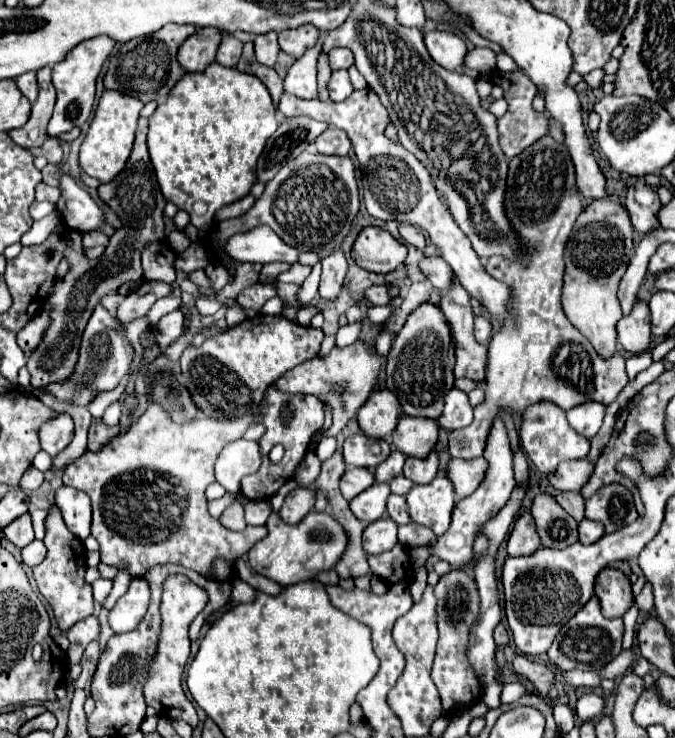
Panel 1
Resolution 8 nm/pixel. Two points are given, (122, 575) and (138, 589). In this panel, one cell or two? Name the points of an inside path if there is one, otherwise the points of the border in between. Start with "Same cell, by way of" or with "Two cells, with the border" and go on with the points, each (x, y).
Two cells, with the border (109, 611), (113, 609), (117, 600), (129, 590), (129, 584), (131, 584), (133, 578)

